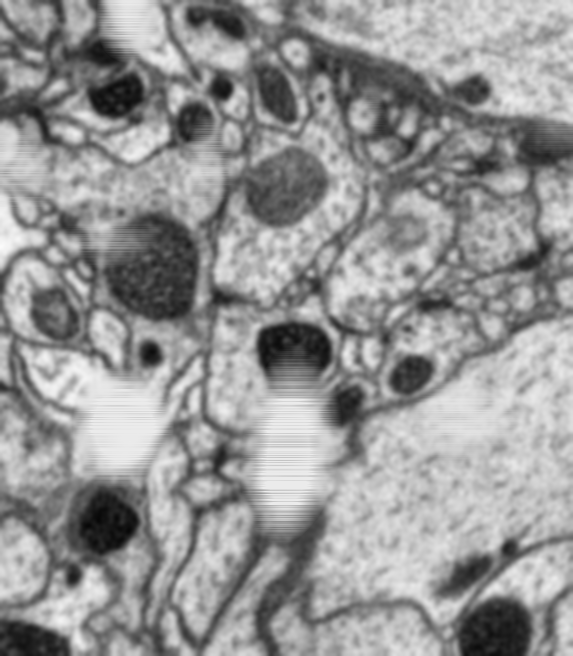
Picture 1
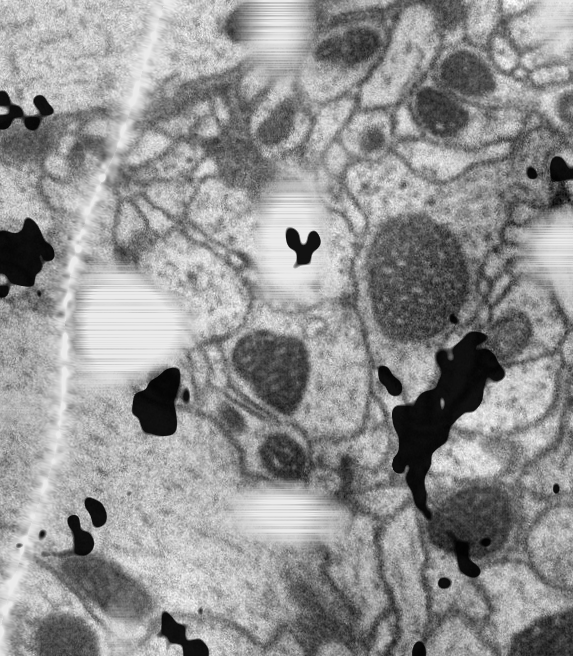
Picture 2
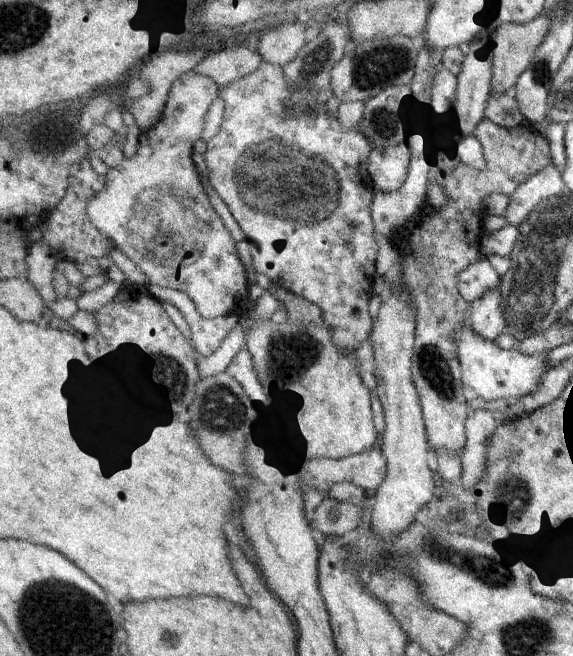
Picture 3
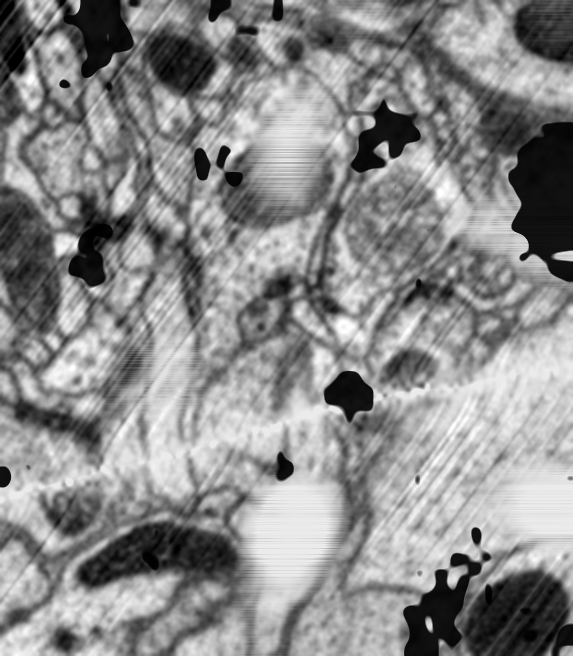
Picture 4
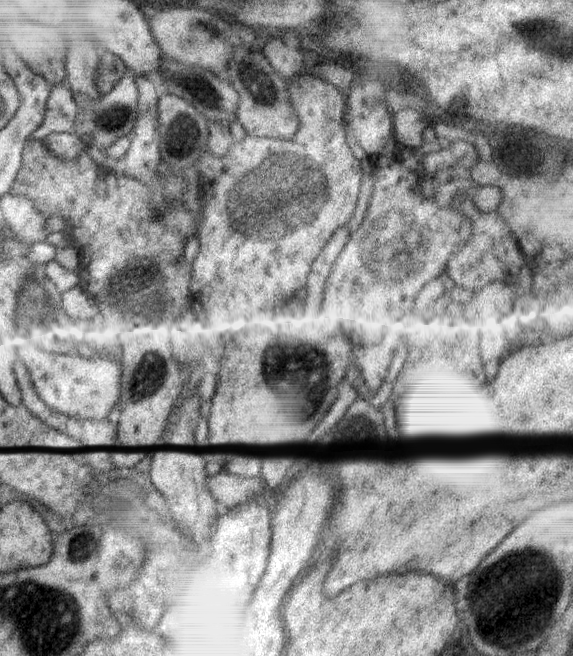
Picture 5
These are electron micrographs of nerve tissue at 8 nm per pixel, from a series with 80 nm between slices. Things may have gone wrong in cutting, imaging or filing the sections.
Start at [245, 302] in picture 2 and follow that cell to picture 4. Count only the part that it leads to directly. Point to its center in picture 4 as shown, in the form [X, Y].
[411, 208]

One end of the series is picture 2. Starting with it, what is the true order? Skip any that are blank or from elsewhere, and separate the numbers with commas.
2, 1, 5, 3, 4

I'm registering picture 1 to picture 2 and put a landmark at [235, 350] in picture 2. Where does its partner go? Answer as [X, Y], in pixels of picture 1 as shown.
[333, 343]

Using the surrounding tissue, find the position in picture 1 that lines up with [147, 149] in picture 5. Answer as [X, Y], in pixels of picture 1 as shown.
[154, 131]

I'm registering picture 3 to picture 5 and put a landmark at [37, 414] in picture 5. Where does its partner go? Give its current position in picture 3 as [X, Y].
[545, 405]

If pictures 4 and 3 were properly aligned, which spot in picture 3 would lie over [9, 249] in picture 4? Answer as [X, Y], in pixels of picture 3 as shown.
[556, 247]

